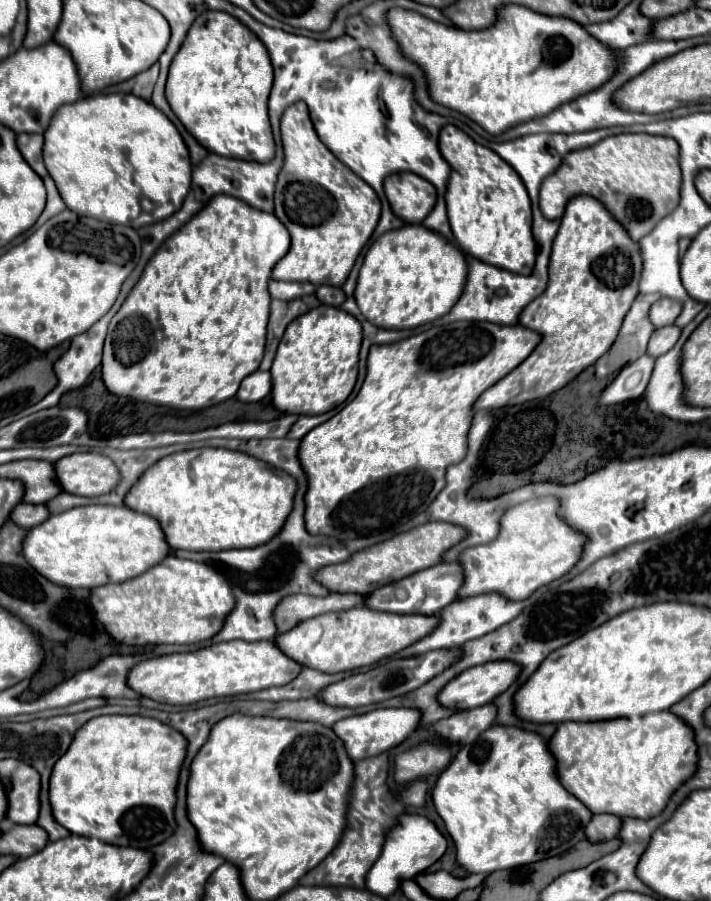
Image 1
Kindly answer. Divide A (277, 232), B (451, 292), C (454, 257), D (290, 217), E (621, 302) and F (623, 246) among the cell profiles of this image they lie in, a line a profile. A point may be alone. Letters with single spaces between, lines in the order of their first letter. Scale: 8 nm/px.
A
B C
D
E F

